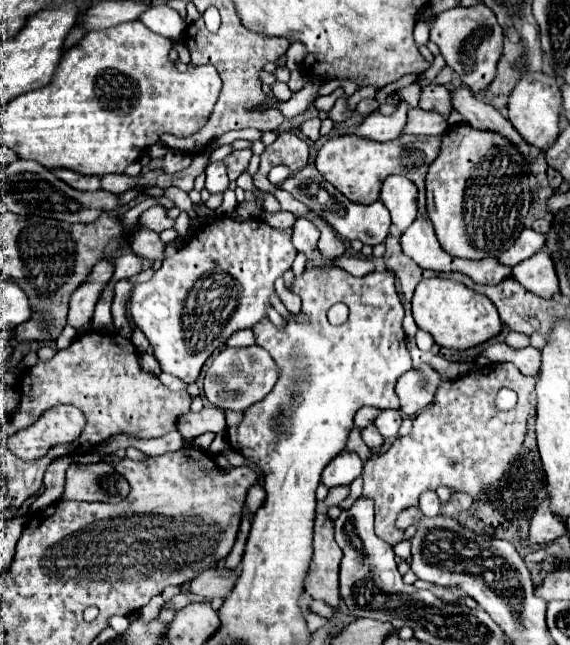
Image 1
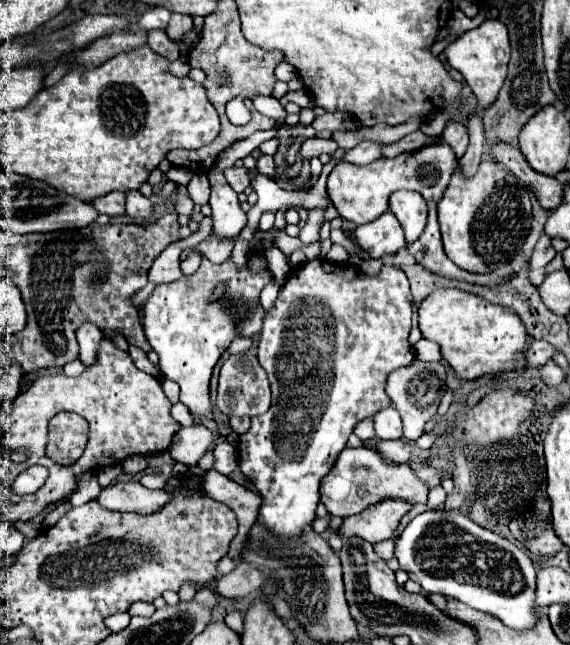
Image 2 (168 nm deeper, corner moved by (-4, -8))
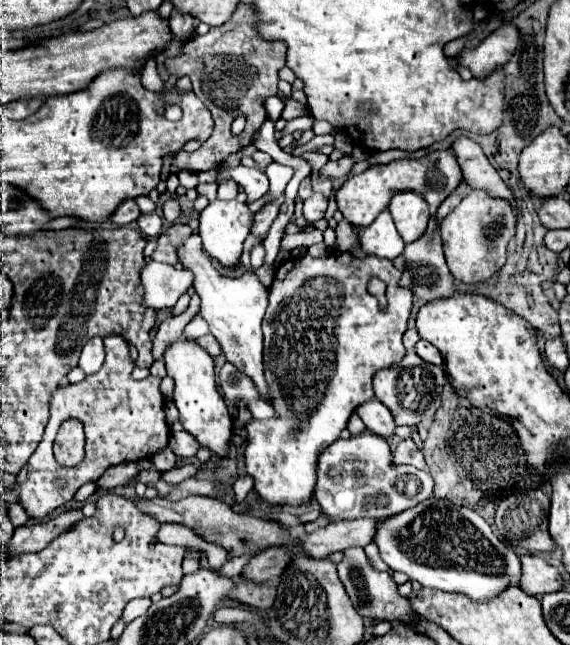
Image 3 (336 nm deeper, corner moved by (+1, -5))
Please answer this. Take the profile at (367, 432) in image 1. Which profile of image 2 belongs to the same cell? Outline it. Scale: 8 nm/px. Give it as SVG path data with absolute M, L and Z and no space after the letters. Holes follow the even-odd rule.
M378 439L374 447L386 461L392 463L406 463L410 459L410 445L404 441L384 441Z

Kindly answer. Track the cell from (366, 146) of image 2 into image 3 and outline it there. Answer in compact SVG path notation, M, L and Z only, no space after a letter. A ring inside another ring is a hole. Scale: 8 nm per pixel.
M343 156L341 160L337 162L327 162L317 174L321 180L327 180L327 178L341 178L341 176L347 176L349 170L353 166L353 160L349 156Z

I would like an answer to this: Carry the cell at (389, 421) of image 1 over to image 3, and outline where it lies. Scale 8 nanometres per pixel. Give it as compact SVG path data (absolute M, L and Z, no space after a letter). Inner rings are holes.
M369 400L369 402L361 404L355 412L359 414L359 418L363 420L363 424L367 426L369 432L383 436L383 438L393 436L395 420L393 420L389 408L383 406L379 400Z

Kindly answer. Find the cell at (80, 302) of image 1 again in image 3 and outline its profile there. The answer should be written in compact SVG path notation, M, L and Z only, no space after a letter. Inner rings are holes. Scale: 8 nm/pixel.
M93 338L89 340L83 350L81 350L81 358L79 358L79 368L85 374L95 374L105 360L105 350L103 350L103 340L101 338Z

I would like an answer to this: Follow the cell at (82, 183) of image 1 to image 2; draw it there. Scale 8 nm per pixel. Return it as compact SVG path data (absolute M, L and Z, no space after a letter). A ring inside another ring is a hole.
M120 191L106 193L98 199L92 199L90 203L94 205L94 209L98 213L106 213L106 215L122 215L124 213L124 195Z

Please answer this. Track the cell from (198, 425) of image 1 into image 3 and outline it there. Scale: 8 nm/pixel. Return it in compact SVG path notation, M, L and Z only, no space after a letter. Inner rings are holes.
M185 430L173 432L169 440L169 448L179 456L179 458L193 458L199 450L199 442Z

